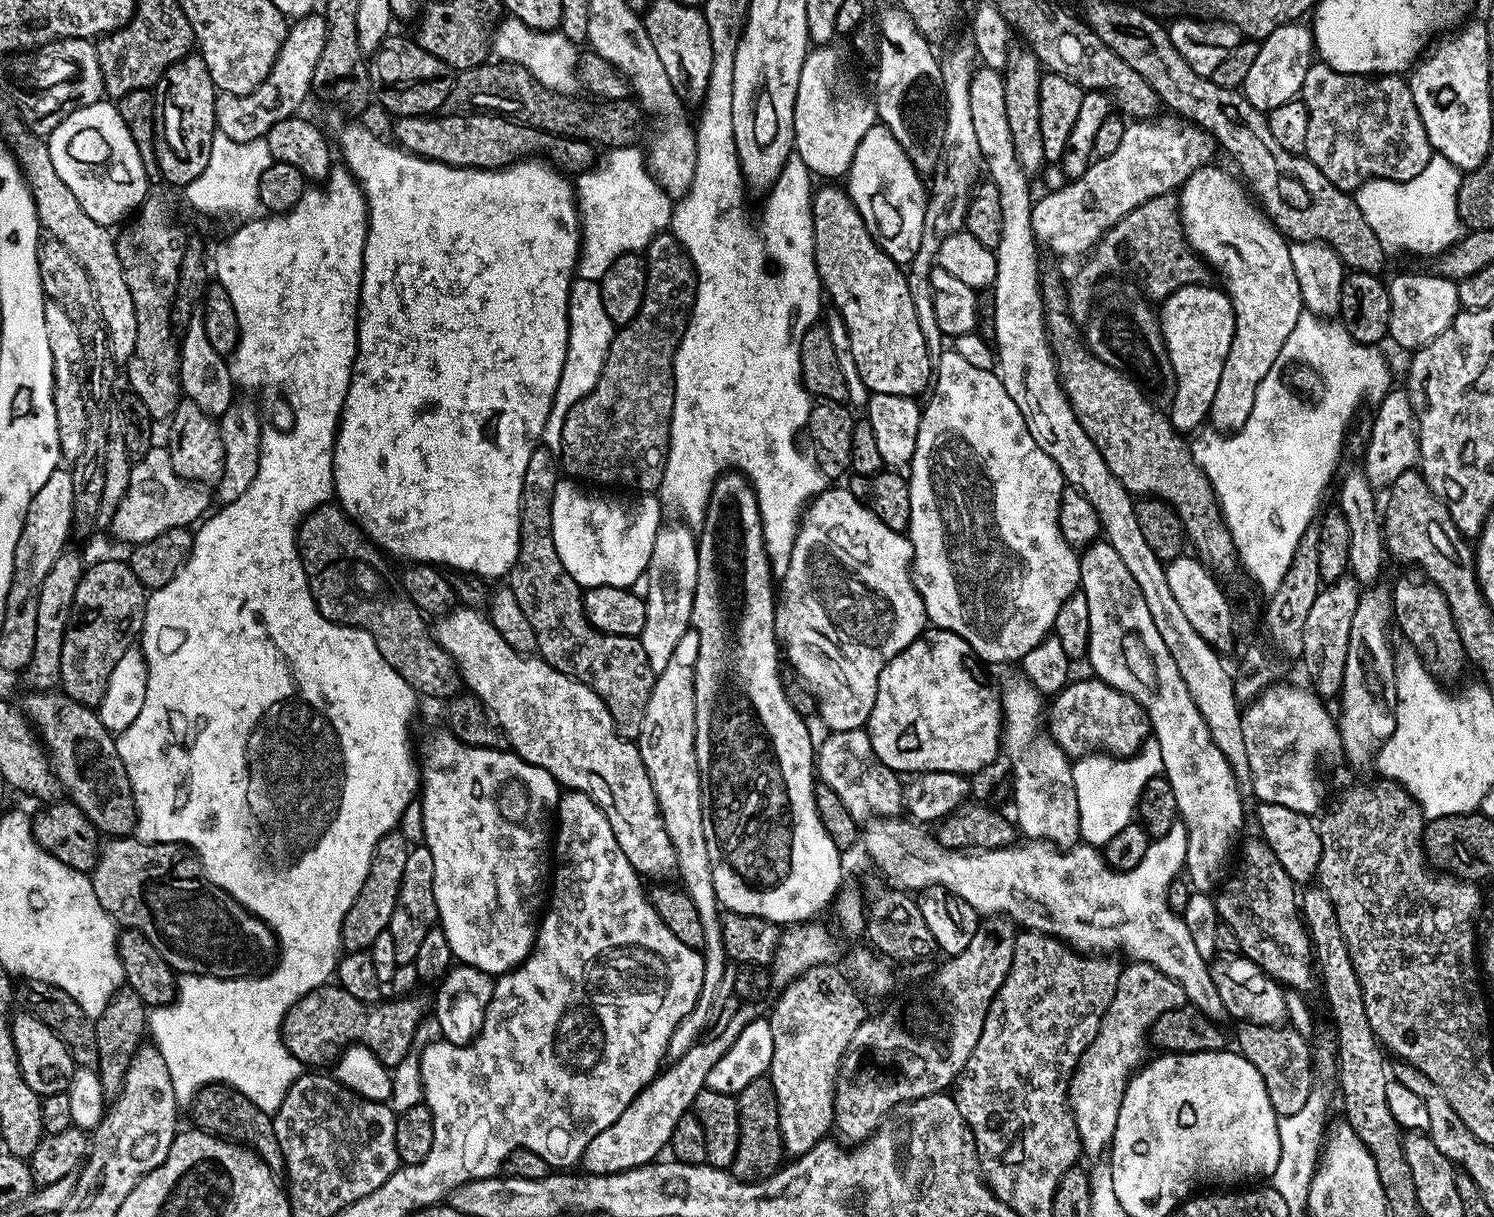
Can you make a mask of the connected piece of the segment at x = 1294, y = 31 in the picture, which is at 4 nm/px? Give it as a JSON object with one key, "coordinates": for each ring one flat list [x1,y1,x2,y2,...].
{"coordinates":[[1307,23,1283,24,1274,34,1259,41,1258,58,1251,63,1250,70,1242,85,1245,98,1260,112,1274,110,1282,102,1290,102,1300,95,1302,82,1306,82,1306,70,1314,63,1314,41,1312,29]]}

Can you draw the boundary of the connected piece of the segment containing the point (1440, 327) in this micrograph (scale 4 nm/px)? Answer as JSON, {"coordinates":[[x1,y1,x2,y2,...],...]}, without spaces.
{"coordinates":[[1404,272,1401,276,1396,276,1388,284,1388,293,1390,294,1390,326,1388,327,1388,336,1400,348,1409,348,1415,350,1425,348,1438,334,1445,332,1454,322,1456,313,1461,311,1457,281,1448,280,1442,275,1431,274,1427,276,1424,272]]}

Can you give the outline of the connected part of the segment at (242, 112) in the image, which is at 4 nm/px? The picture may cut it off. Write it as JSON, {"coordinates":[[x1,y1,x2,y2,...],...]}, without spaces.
{"coordinates":[[323,15,299,17,289,27,282,42,282,50,270,70,270,74,254,91,245,96,235,96,229,92,220,92,216,98,216,127,219,135,233,145,238,142,250,142,267,137,270,126,301,111,308,92,313,91,312,79,314,66,318,66,318,54,326,42,328,22]]}

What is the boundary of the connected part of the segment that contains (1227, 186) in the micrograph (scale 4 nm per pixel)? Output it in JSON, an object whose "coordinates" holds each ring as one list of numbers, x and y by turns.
{"coordinates":[[1205,166,1194,170,1194,174,1190,174,1190,178,1186,178,1186,182,1180,185,1178,195,1184,236,1193,251,1211,265,1215,275,1224,279,1223,287,1232,300,1232,309,1236,315,1230,354,1226,354,1226,366,1222,366,1222,378,1218,378,1218,391,1214,394,1210,413,1211,427,1217,432,1231,434,1244,425,1246,418,1250,418,1250,410,1254,410,1254,394,1258,394,1262,378,1266,378,1266,374,1277,367,1278,354,1282,346,1286,346,1286,338,1290,338,1290,330,1294,330,1305,307,1302,290,1298,290,1298,277,1294,274,1294,262,1290,262,1289,241,1257,207,1245,185,1235,175,1232,177,1230,173,1216,167]]}

